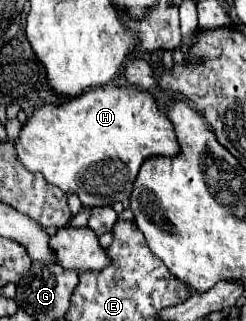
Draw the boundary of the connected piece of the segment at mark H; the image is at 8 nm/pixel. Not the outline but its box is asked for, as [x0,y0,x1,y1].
[16,87,180,207]

